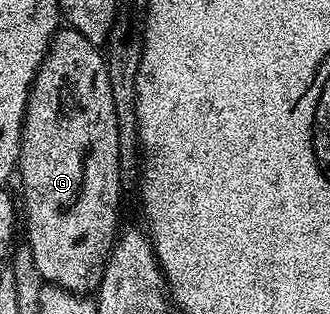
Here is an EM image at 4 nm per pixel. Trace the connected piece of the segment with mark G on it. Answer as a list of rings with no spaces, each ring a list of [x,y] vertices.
[[[61,28],[51,39],[51,49],[43,57],[43,63],[35,71],[35,82],[31,85],[31,95],[27,97],[27,111],[23,117],[23,135],[19,145],[17,163],[17,182],[23,185],[23,202],[27,205],[27,238],[25,245],[33,252],[33,264],[41,272],[44,283],[60,286],[75,294],[90,295],[98,291],[99,281],[103,279],[103,269],[111,257],[111,247],[117,237],[115,225],[119,222],[119,202],[121,195],[118,182],[118,120],[110,88],[106,57],[96,43],[85,40],[81,32],[70,28]]]

